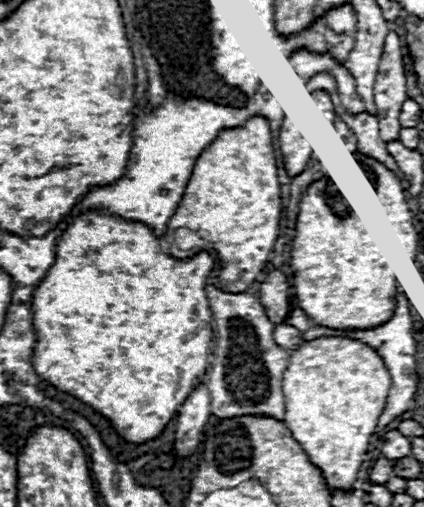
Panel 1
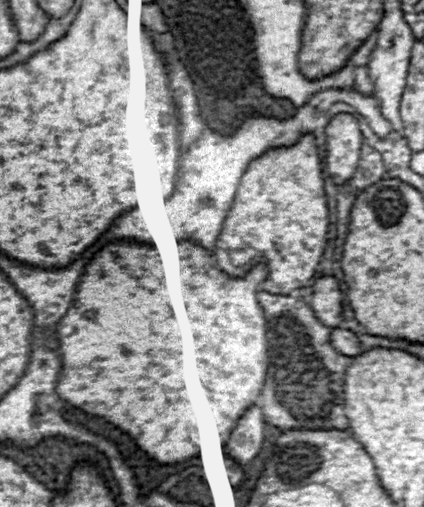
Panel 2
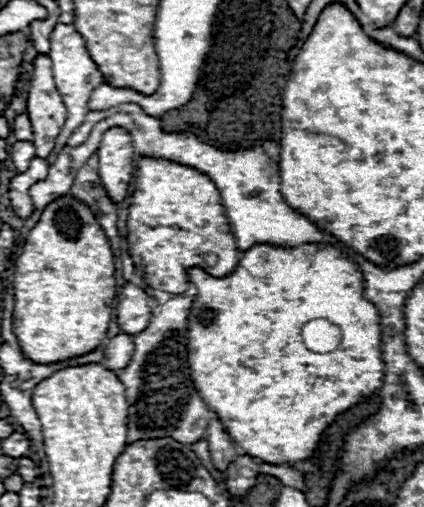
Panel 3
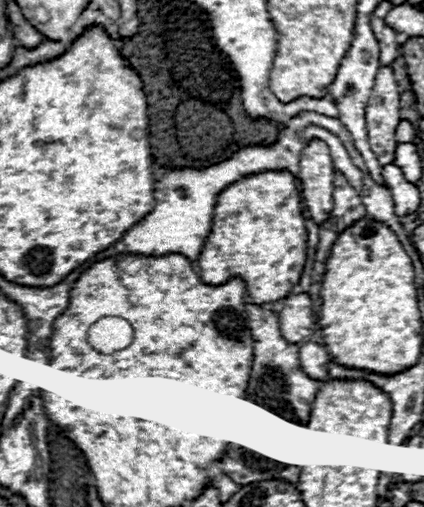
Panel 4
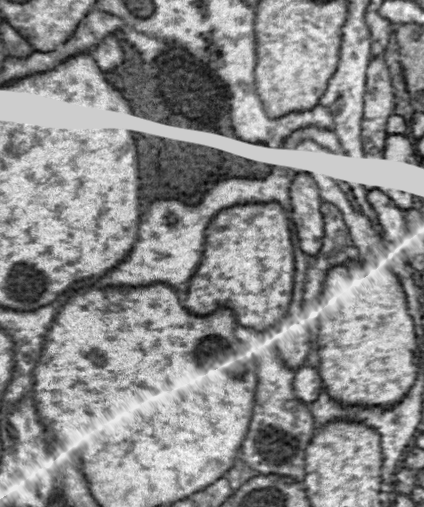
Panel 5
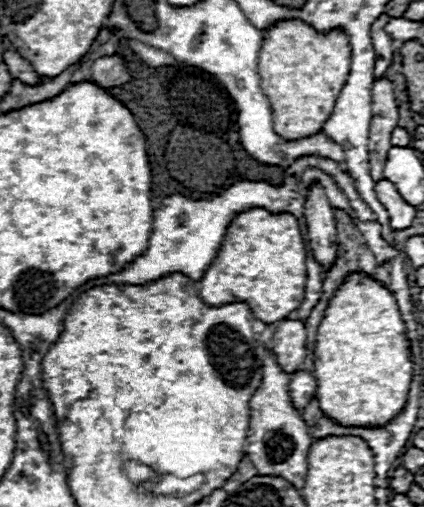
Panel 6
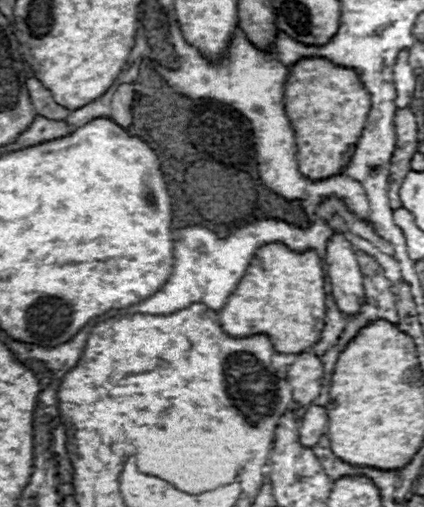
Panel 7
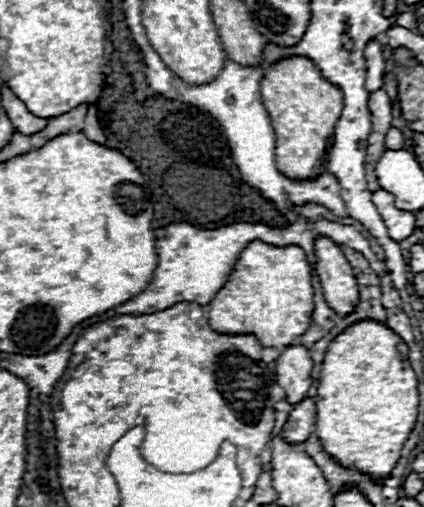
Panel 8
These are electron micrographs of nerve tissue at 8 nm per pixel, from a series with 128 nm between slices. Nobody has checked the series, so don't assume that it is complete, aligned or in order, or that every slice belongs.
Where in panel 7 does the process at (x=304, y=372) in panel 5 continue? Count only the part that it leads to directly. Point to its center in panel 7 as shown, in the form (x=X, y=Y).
(x=314, y=425)

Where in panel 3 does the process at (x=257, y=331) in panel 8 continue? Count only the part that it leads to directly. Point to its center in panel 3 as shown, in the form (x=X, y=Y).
(x=175, y=217)

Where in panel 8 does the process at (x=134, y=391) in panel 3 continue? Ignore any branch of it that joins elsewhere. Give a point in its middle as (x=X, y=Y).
(x=302, y=489)

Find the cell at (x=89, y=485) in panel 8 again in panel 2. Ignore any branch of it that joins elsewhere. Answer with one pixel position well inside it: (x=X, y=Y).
(x=166, y=349)

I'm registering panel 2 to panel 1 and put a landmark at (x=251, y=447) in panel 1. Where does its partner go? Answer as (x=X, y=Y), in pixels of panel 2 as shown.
(x=311, y=445)

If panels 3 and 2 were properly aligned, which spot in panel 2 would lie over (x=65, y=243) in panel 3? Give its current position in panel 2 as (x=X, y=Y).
(x=395, y=243)

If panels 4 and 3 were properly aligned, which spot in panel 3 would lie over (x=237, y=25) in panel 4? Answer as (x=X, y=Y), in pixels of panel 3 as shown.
(x=195, y=36)

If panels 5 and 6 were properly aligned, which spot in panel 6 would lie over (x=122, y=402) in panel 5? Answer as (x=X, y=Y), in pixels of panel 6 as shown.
(x=129, y=385)

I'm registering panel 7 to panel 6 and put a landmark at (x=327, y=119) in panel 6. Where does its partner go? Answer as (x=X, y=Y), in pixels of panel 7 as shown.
(x=346, y=141)

